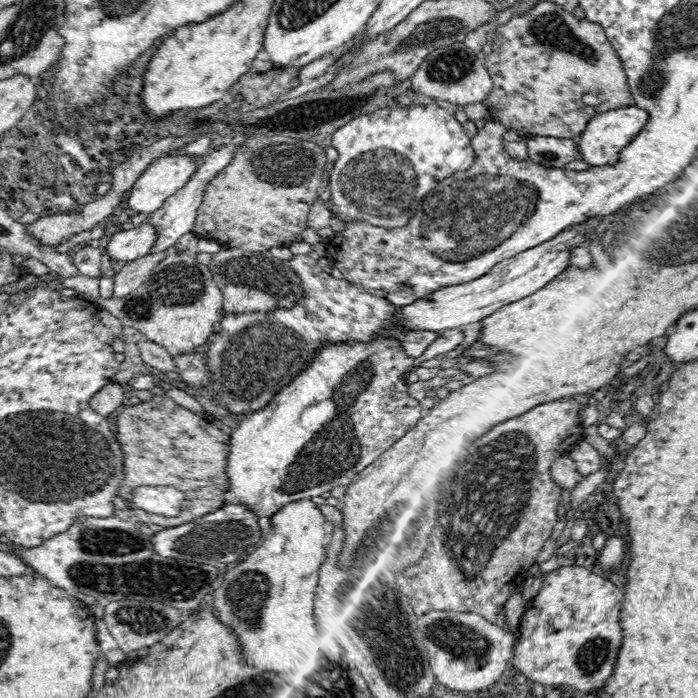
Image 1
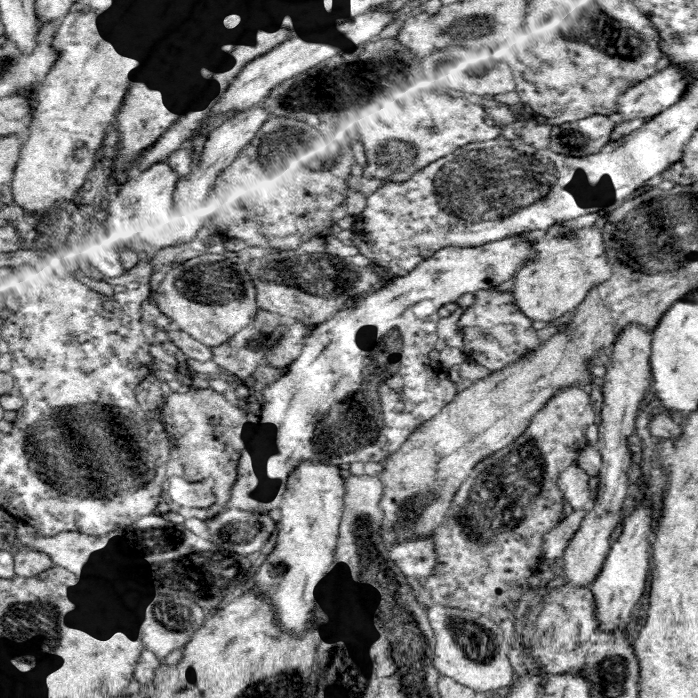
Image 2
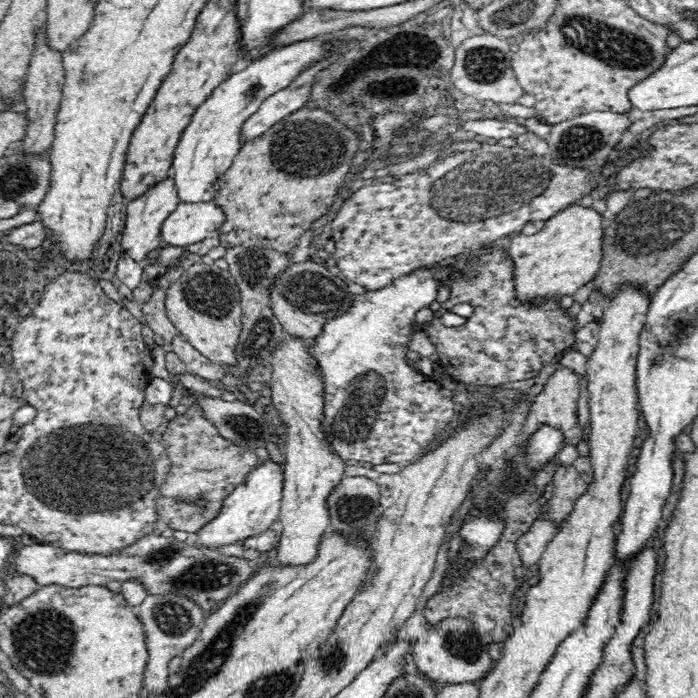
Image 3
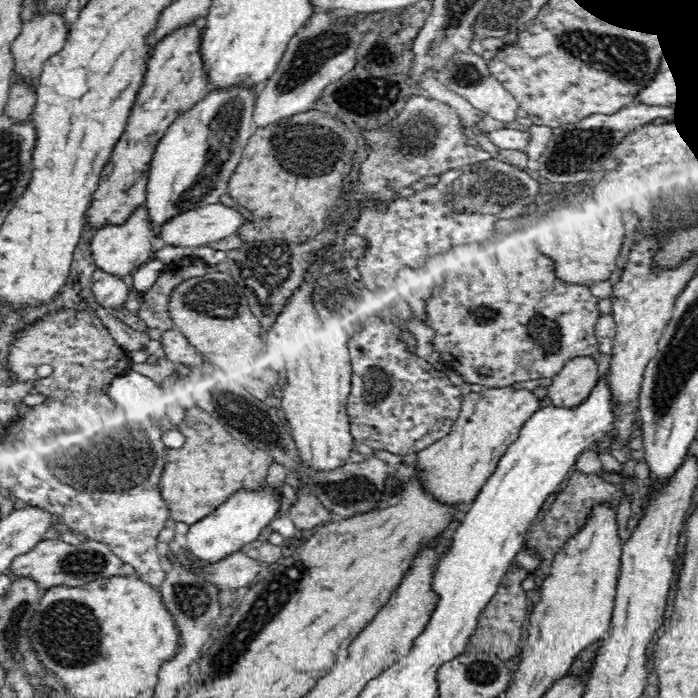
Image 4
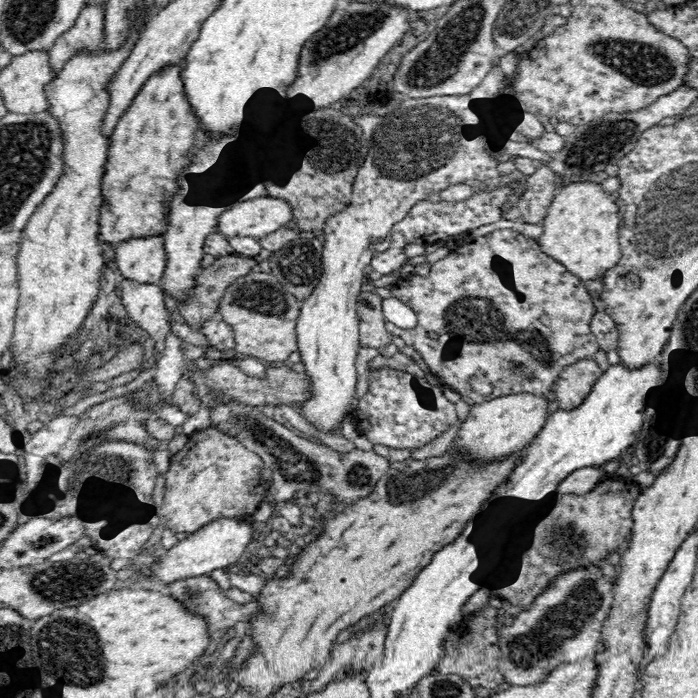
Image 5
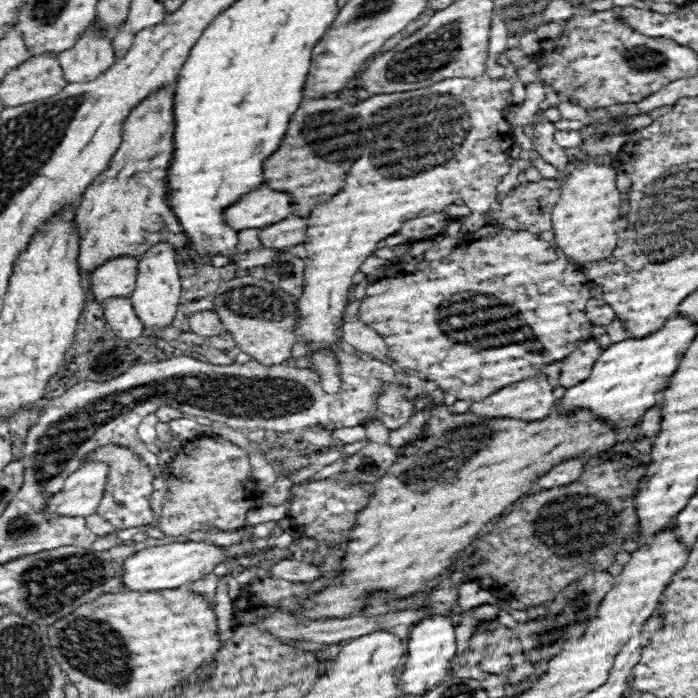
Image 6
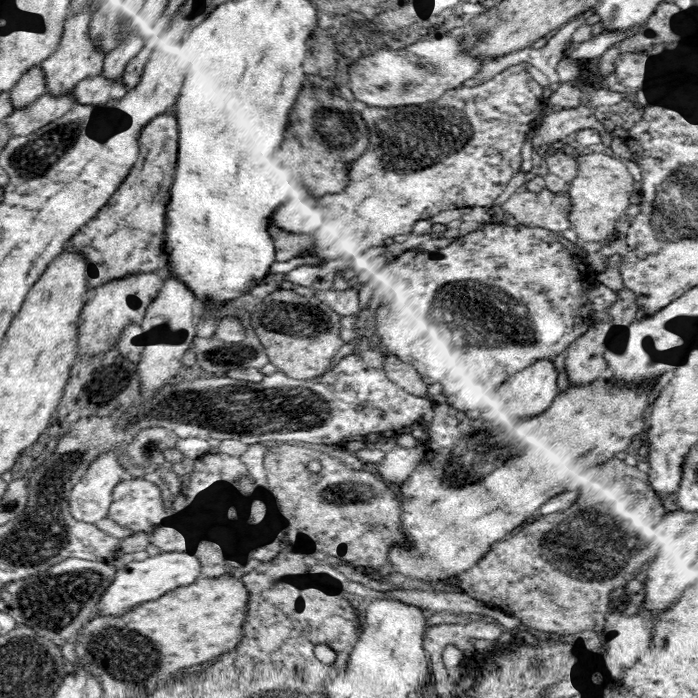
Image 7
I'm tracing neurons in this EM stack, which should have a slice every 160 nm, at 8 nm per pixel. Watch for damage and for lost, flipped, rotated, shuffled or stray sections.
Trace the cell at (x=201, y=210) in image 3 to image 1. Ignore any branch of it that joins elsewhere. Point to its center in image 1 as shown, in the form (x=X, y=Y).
(x=130, y=246)

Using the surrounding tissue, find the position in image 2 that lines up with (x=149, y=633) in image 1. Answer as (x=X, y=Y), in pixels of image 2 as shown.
(x=174, y=631)

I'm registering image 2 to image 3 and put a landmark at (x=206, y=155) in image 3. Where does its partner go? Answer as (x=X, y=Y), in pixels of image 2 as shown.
(x=197, y=159)

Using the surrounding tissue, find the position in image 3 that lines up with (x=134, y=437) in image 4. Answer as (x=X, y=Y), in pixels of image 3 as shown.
(x=127, y=455)

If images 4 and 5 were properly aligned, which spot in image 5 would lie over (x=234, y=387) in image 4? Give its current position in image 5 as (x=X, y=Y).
(x=238, y=394)

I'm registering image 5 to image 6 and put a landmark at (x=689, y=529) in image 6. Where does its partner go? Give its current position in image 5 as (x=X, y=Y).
(x=692, y=547)

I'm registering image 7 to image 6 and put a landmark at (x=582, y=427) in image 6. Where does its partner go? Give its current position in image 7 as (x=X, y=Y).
(x=573, y=432)

